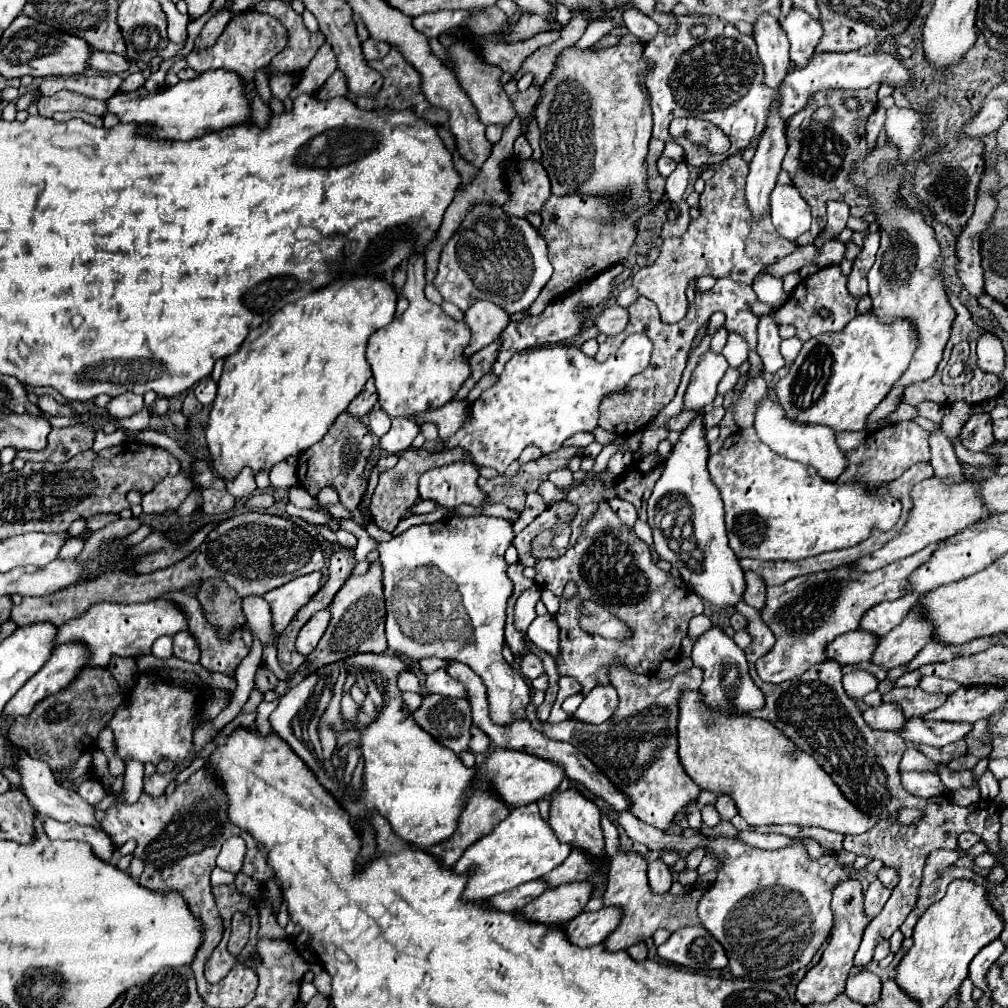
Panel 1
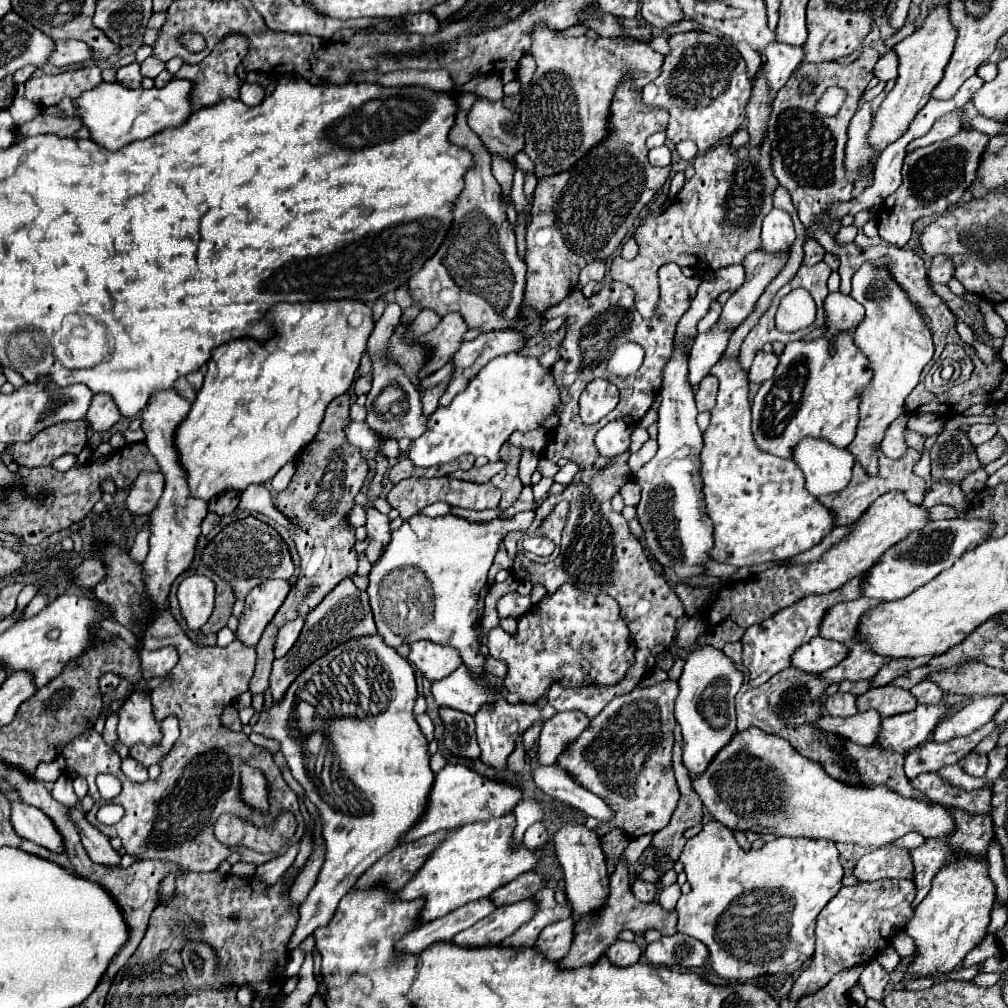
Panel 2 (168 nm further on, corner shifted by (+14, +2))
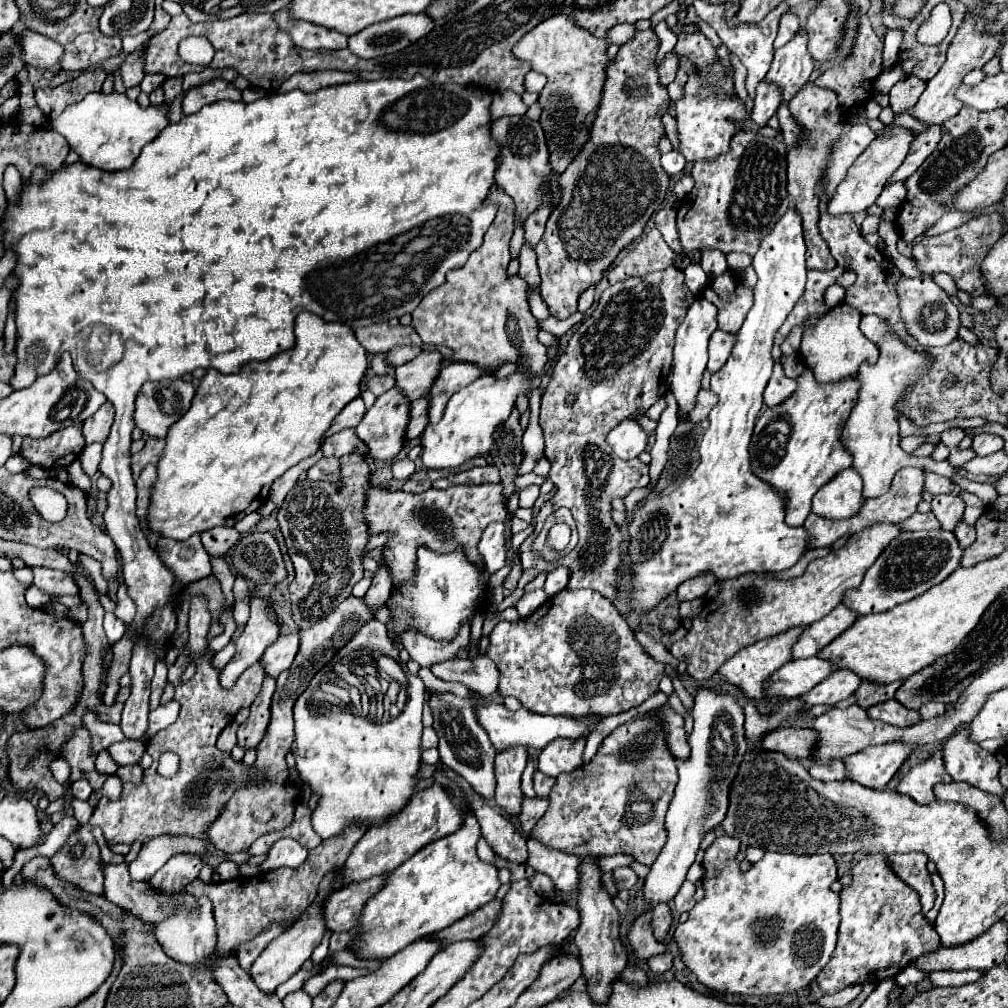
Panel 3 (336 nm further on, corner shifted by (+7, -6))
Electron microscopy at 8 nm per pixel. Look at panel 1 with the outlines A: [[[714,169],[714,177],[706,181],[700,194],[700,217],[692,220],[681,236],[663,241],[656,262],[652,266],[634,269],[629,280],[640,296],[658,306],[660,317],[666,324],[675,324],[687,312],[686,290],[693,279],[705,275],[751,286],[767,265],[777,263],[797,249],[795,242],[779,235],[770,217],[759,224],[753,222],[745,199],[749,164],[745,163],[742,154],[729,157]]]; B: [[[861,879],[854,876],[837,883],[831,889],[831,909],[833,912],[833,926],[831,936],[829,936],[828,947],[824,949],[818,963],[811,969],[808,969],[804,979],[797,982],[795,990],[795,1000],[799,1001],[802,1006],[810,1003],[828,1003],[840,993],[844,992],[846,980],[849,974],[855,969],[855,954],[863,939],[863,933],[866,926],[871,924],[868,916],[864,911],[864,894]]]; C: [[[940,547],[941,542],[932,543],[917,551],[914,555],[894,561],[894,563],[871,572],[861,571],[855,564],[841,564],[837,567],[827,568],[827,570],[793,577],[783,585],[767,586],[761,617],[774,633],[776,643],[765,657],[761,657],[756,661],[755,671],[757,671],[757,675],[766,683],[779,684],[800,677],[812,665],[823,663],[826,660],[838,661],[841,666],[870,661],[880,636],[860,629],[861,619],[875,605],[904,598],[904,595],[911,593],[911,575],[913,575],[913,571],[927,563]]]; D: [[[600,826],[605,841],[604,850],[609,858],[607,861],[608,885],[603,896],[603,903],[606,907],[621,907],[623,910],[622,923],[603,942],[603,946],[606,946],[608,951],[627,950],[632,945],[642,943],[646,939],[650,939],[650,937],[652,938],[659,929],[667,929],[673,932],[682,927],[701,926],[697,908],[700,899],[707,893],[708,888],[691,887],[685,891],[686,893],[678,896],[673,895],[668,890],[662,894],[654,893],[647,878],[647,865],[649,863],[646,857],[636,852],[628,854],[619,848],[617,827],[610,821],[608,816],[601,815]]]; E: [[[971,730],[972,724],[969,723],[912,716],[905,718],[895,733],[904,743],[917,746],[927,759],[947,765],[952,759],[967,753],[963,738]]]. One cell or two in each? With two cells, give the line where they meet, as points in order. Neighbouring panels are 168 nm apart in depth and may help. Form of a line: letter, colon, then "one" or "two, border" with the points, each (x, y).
A: one
B: one
C: two, border (858, 628), (838, 634), (827, 645), (826, 656), (828, 659)
D: one
E: two, border (962, 740), (956, 740), (941, 746), (917, 746)

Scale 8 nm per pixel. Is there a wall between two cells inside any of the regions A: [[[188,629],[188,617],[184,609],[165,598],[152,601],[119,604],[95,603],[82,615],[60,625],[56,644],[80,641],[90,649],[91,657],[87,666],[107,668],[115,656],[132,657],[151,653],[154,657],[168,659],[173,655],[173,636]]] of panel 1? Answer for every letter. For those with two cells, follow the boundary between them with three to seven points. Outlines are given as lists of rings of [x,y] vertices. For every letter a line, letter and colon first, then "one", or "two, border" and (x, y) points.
A: two, border (172, 636), (170, 634), (161, 635), (151, 645), (150, 652)

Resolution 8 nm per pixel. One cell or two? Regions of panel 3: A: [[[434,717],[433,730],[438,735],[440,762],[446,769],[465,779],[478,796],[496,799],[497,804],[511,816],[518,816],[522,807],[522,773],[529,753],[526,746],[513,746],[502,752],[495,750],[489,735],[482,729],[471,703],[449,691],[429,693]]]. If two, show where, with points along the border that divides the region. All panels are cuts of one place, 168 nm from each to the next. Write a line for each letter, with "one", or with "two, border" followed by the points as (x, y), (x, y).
A: two, border (497, 751), (494, 754), (492, 764), (495, 777), (494, 797)

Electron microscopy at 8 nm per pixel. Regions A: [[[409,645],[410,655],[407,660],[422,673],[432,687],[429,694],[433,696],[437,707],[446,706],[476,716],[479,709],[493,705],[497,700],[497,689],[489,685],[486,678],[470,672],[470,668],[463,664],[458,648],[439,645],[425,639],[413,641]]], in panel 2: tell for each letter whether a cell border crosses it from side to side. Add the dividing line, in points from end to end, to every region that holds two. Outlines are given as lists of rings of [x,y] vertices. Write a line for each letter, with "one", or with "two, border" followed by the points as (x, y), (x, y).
A: two, border (462, 664), (447, 675), (429, 683)

